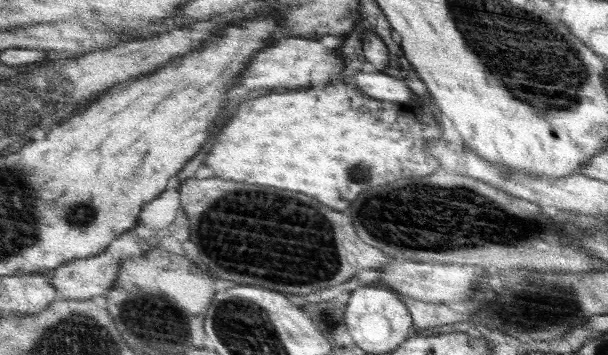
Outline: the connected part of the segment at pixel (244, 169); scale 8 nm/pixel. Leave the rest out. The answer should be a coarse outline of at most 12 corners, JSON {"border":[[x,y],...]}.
{"border":[[356,84],[248,99],[206,166],[346,210],[441,168],[434,114]]}

